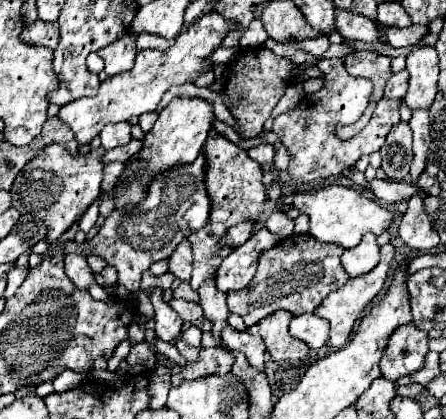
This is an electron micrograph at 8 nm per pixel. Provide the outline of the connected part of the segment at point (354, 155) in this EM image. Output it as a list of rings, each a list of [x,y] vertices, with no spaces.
[[[320,59],[316,61],[316,65],[326,75],[324,87],[318,93],[302,99],[294,109],[276,117],[272,125],[272,131],[282,139],[282,143],[286,145],[290,153],[288,173],[294,183],[310,183],[314,179],[326,179],[326,177],[340,175],[346,167],[354,165],[362,155],[370,155],[378,151],[384,145],[384,135],[390,131],[392,123],[400,121],[400,115],[398,115],[400,101],[382,99],[378,101],[370,123],[364,127],[362,133],[358,133],[358,137],[352,137],[348,141],[338,139],[336,127],[356,123],[358,117],[368,107],[370,81],[364,77],[352,77],[344,69],[342,59]]]

